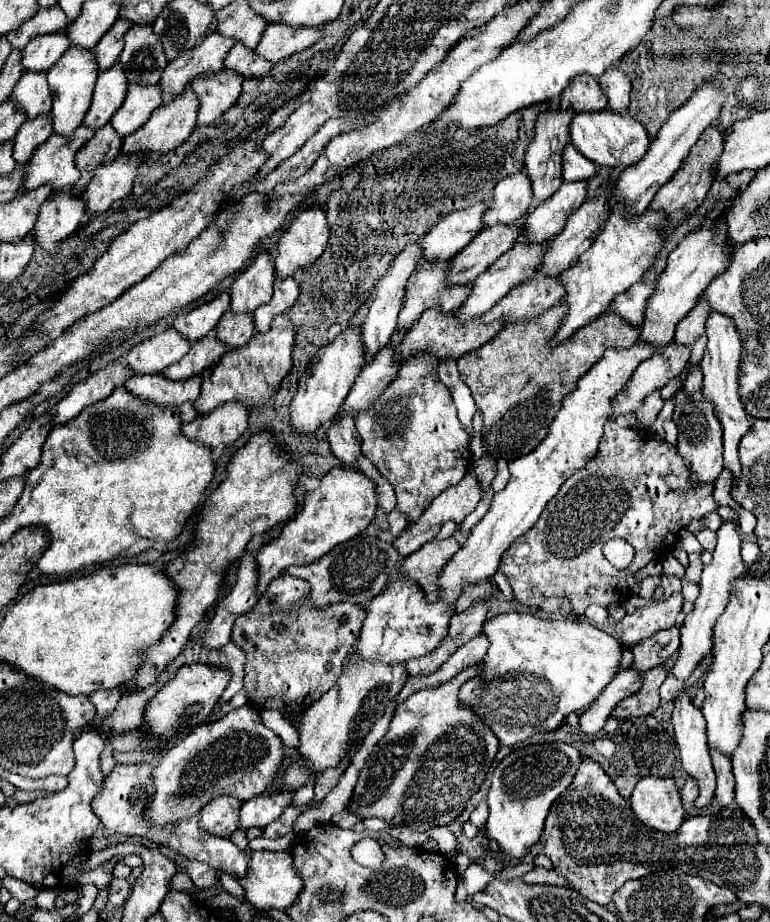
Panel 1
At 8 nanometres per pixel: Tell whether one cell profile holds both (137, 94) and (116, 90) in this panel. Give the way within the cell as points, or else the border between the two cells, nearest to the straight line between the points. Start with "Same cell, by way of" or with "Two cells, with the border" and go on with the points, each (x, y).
Two cells, with the border (110, 123), (112, 117), (114, 116), (114, 113), (117, 113), (118, 109), (121, 109), (122, 103), (124, 103), (125, 101), (127, 90), (130, 84)

